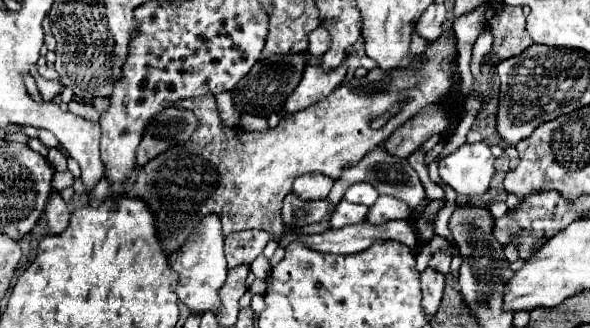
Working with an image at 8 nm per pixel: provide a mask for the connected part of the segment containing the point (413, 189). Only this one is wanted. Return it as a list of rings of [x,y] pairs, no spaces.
[[[375,147],[371,153],[367,153],[359,163],[355,165],[347,165],[345,171],[341,173],[341,177],[335,181],[331,193],[327,196],[326,200],[333,205],[334,210],[337,207],[337,203],[343,199],[347,187],[351,187],[353,183],[359,183],[359,181],[365,181],[365,183],[371,183],[373,187],[377,187],[377,191],[381,195],[391,195],[391,197],[397,197],[401,201],[405,201],[411,209],[417,209],[421,203],[425,203],[425,189],[417,177],[417,173],[411,169],[409,161],[407,159],[399,159],[391,153],[387,153],[383,147]]]

